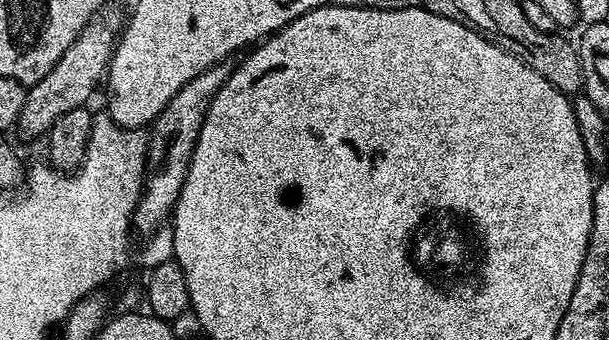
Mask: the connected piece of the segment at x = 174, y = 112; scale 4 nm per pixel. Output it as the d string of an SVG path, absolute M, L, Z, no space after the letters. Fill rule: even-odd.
M224 60L201 72L201 76L193 76L193 80L189 80L189 84L185 84L181 92L169 100L169 104L165 104L163 111L151 123L147 138L145 185L139 193L135 215L131 218L131 228L136 235L156 234L164 229L165 223L172 217L179 193L185 184L185 176L189 172L197 136L201 136L201 124L205 124L205 116L209 112L209 104L217 96L221 84L227 82L232 69L232 63Z

